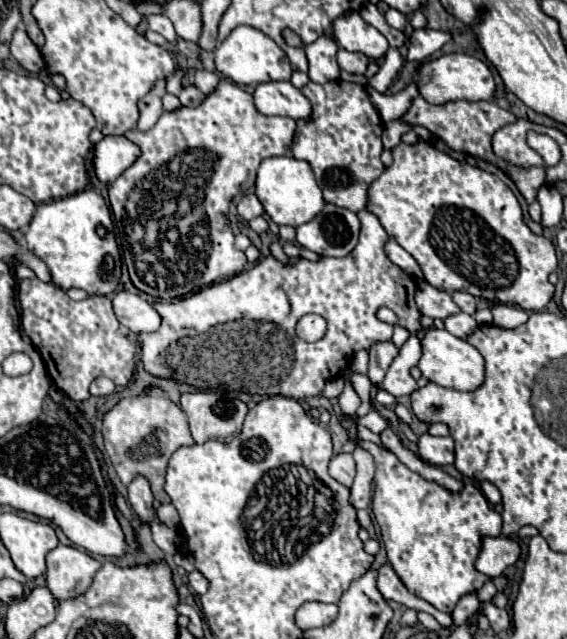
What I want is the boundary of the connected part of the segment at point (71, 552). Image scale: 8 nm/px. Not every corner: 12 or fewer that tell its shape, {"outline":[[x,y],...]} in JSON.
{"outline":[[62,544],[48,552],[56,600],[82,594],[100,562]]}

